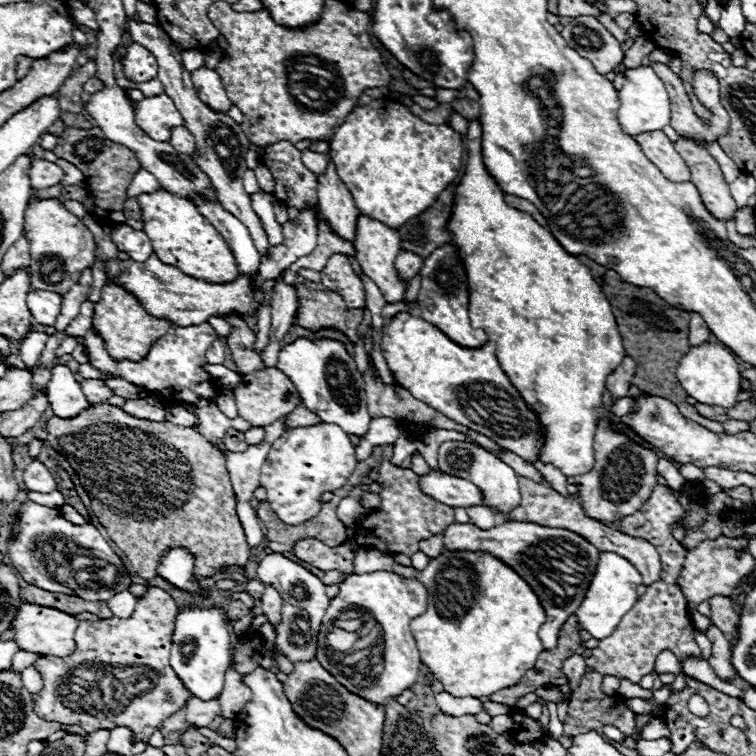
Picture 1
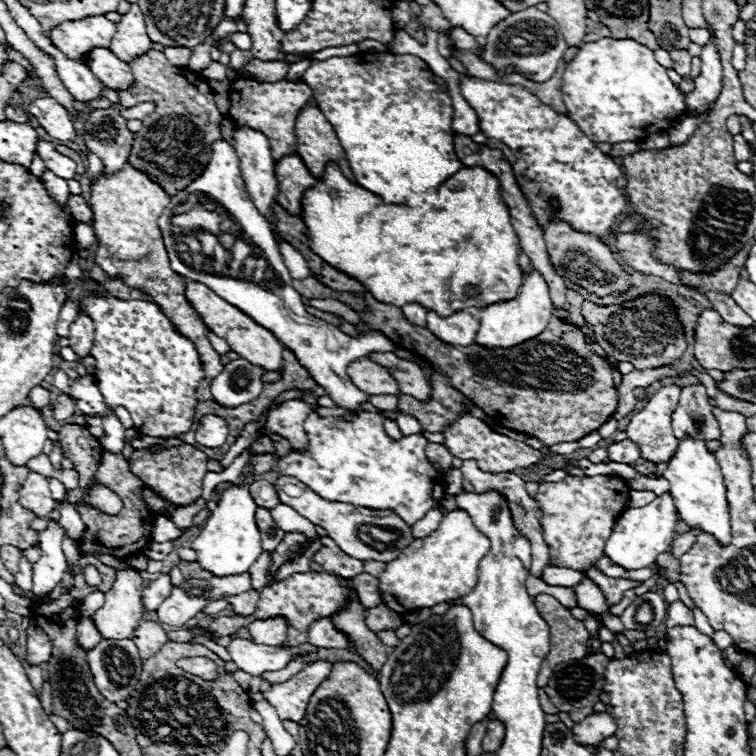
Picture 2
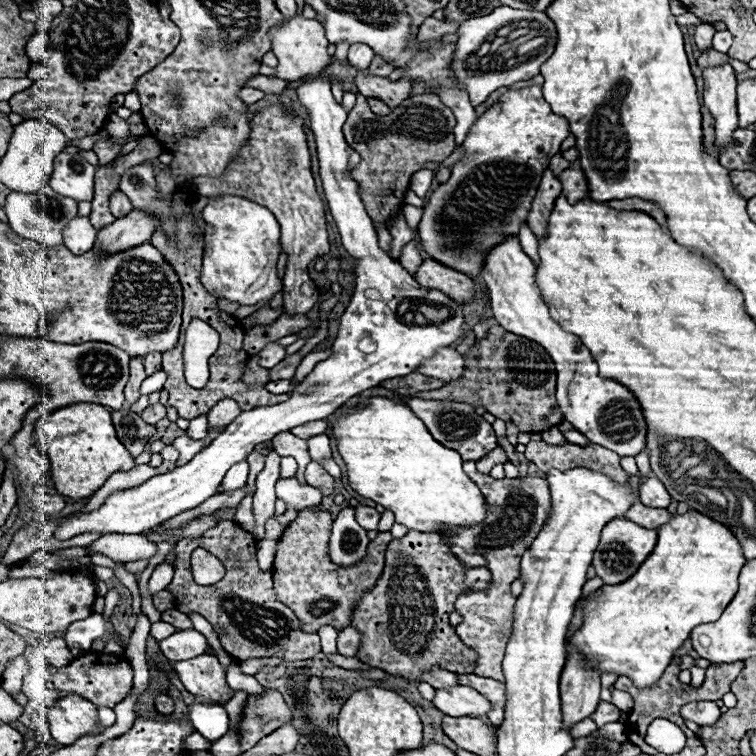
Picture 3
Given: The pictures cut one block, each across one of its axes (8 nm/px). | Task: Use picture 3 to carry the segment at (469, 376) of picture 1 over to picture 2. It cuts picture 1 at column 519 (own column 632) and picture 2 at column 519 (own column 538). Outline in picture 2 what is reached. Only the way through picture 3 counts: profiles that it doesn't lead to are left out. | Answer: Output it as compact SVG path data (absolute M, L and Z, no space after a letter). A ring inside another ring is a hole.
M534 270L530 276L524 274L522 288L518 296L510 302L498 302L490 304L480 314L480 328L476 334L476 344L484 348L512 348L514 344L522 344L524 340L530 340L544 332L550 316L552 316L552 300L548 294L548 284L544 278Z

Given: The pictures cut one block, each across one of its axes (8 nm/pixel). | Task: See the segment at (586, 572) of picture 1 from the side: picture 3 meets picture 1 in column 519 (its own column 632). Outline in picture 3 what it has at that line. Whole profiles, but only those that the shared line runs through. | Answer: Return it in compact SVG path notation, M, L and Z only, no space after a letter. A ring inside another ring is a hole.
M616 518L604 526L600 546L594 552L592 564L596 568L596 574L606 584L618 584L620 580L626 580L628 576L632 576L632 572L636 572L638 564L642 564L644 558L650 556L654 546L656 546L656 530L640 528L638 524L632 524L632 520L626 520L626 518Z

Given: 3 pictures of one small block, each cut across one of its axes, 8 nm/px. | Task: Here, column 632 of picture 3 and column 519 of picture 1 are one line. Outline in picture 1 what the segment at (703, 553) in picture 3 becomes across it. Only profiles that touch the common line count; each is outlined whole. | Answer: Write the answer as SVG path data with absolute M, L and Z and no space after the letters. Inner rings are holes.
M444 550L440 556L432 558L426 570L416 572L414 568L404 568L394 562L390 556L380 556L380 552L358 552L354 558L354 574L370 574L370 572L400 572L404 576L418 578L428 590L428 606L426 612L410 620L410 632L420 648L422 664L434 674L436 680L444 684L444 690L452 696L464 698L480 698L494 694L502 688L516 686L526 670L534 666L540 652L544 650L538 630L546 620L546 612L536 596L536 592L528 586L528 582L506 566L502 560L488 552L464 552L464 550Z

